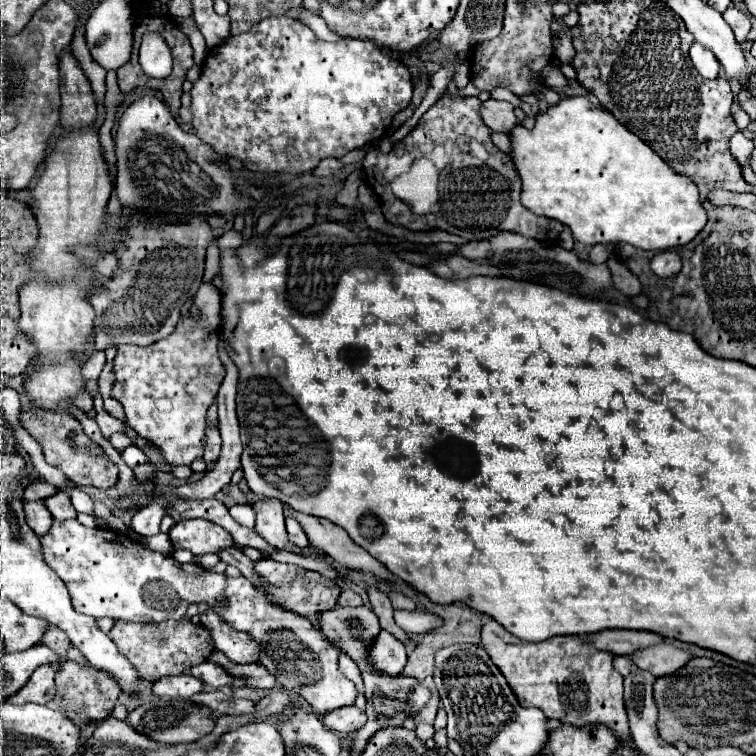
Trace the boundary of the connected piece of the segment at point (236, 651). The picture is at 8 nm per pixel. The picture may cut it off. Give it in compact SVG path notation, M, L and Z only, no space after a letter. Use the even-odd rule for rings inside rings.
M208 608L202 614L202 626L206 626L212 634L212 640L216 644L216 650L226 654L232 662L238 664L250 664L258 662L260 658L260 642L252 640L248 632L234 630L220 614L216 614L212 608Z

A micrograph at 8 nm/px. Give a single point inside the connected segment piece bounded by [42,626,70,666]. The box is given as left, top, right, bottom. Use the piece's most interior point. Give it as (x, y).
(56, 639)

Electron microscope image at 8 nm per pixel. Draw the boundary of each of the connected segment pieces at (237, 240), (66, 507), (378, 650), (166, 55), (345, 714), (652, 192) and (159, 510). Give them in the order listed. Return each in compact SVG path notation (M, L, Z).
M228 230L220 240L218 240L218 248L220 250L236 250L242 244L242 232L236 230Z
M56 492L54 496L50 496L48 500L44 500L46 508L50 510L50 514L56 518L56 520L70 520L70 518L76 518L76 510L70 502L70 496L66 492Z
M382 630L370 646L368 662L386 676L398 676L406 664L406 648L390 632Z
M148 32L143 36L139 63L150 78L164 78L172 72L172 54L159 33Z
M352 706L352 708L340 708L340 710L332 710L332 712L324 714L322 724L330 732L350 734L350 732L360 730L366 724L366 714L362 710L358 710L356 706Z
M568 96L562 98L558 104L552 104L546 108L546 112L536 114L536 124L532 130L526 130L524 126L516 126L512 128L510 136L510 152L512 152L512 162L518 170L518 176L522 180L522 206L528 208L530 212L538 214L538 216L546 216L552 220L562 222L564 226L568 226L574 234L574 238L586 246L594 246L594 244L608 244L608 242L626 242L632 244L636 248L642 250L670 250L670 248L678 248L688 244L690 240L694 240L694 236L704 228L706 224L706 210L702 208L700 200L698 200L698 188L684 176L680 174L672 174L668 164L656 156L652 152L652 148L648 148L648 144L644 144L636 134L632 134L628 128L624 128L610 112L606 112L604 108L594 108L590 104L590 100L586 100L584 96Z
M150 504L148 508L140 508L132 516L132 530L140 536L156 536L160 532L160 520L164 518L164 508L158 504Z

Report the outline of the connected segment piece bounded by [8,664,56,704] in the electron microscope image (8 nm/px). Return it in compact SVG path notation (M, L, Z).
M40 666L36 668L36 672L32 674L32 678L28 680L28 684L12 698L8 698L10 704L48 704L54 694L56 694L56 686L54 686L54 666Z

